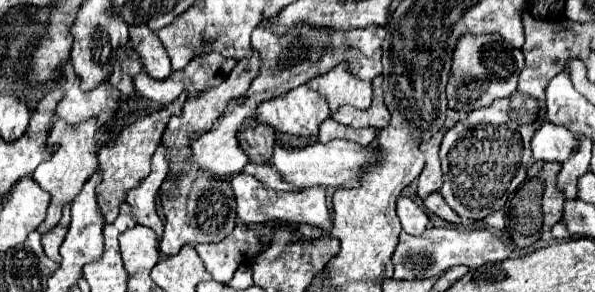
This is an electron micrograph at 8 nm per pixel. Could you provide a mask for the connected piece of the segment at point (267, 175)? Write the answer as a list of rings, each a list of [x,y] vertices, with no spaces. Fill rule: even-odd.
[[[248,163],[248,165],[244,167],[244,173],[256,177],[260,183],[264,183],[266,187],[272,187],[272,189],[282,189],[282,191],[300,191],[300,189],[296,189],[294,185],[286,183],[286,181],[280,177],[280,173],[276,173],[274,167],[268,167],[268,165],[260,167],[260,165],[252,165],[252,163]]]

